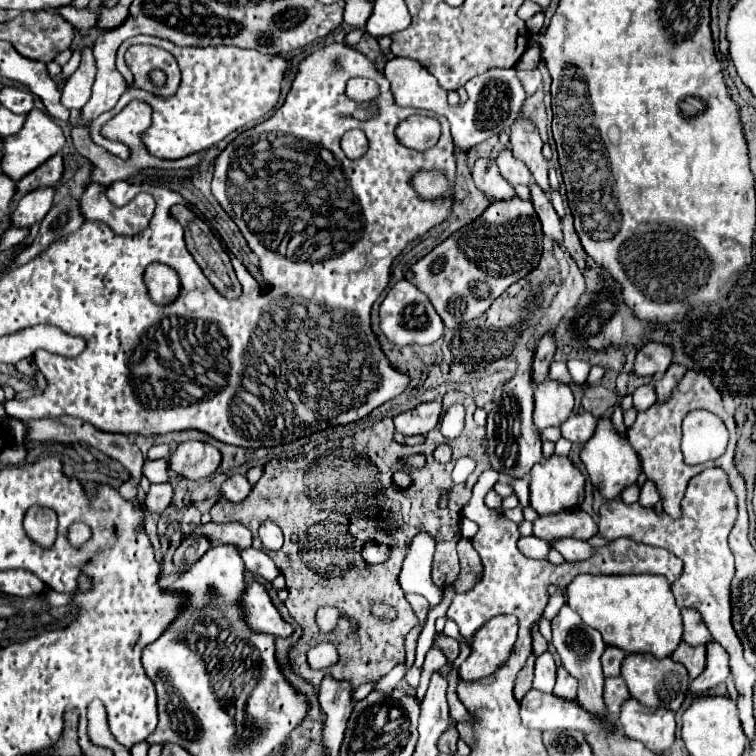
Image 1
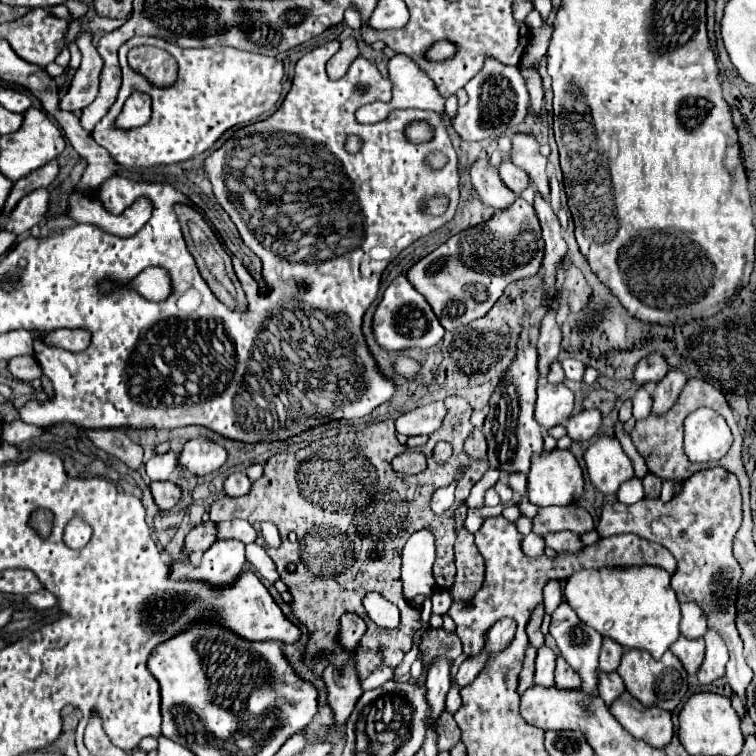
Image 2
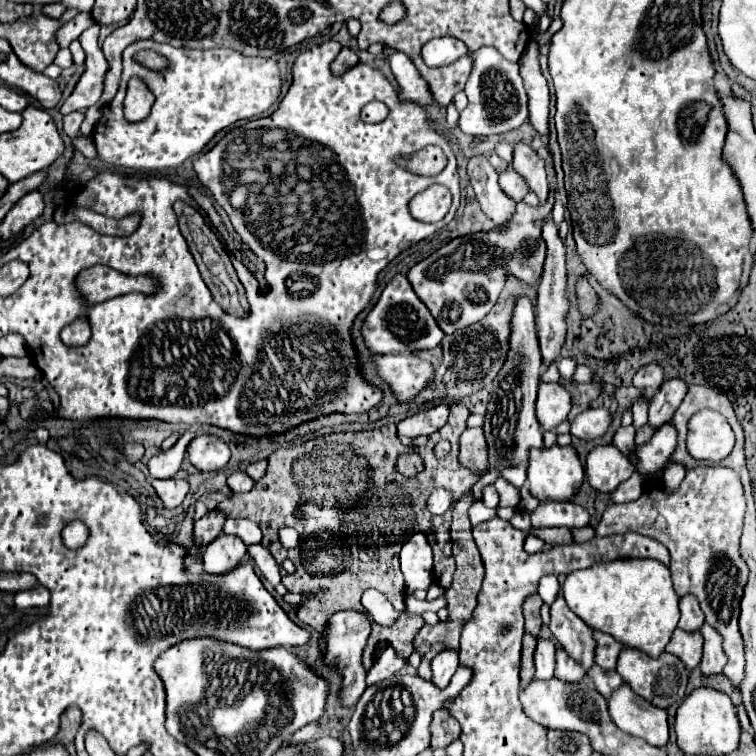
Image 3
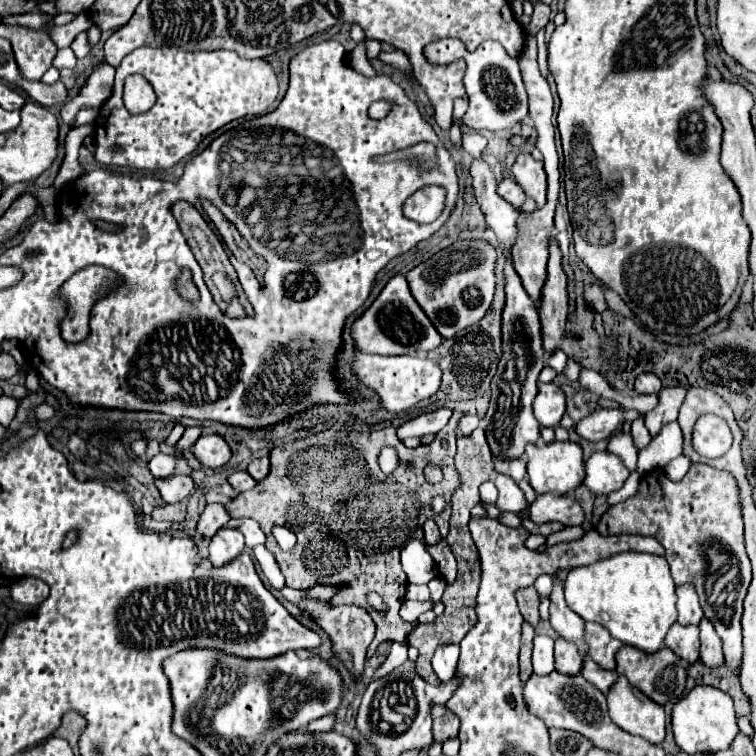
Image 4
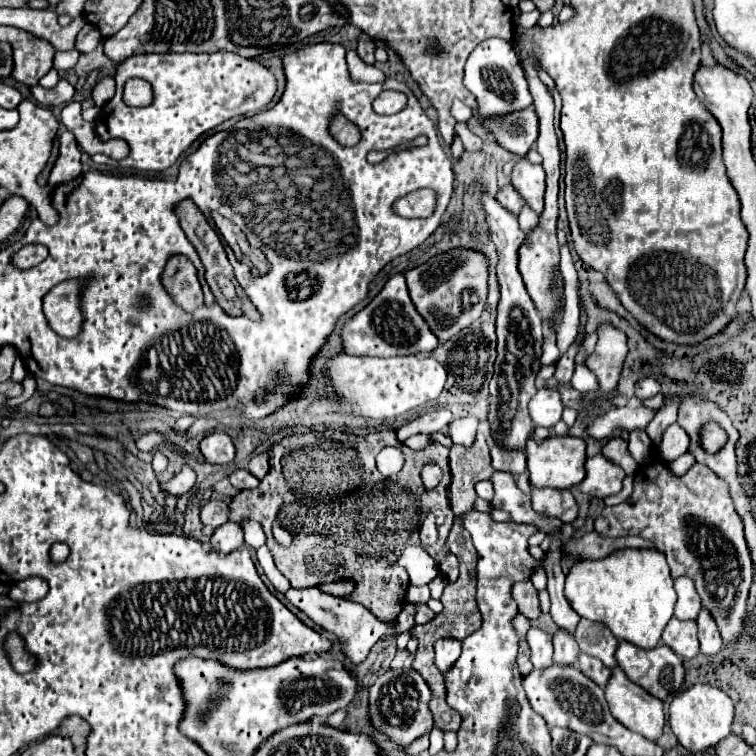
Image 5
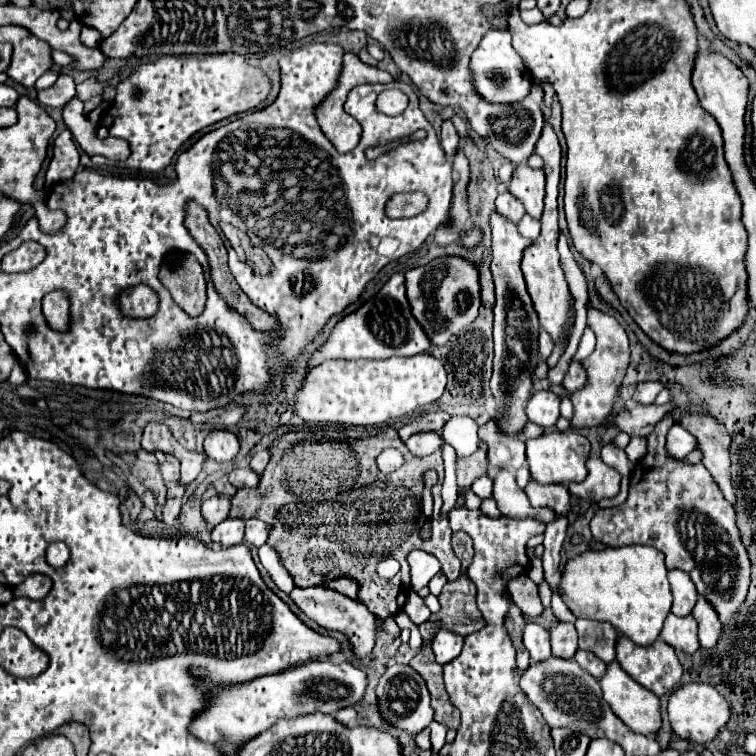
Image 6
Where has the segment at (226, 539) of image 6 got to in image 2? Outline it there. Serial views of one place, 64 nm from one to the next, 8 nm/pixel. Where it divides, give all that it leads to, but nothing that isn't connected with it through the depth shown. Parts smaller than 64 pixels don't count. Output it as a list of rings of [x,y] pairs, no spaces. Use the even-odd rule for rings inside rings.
[[[218,540],[202,556],[196,570],[188,572],[182,580],[204,582],[216,590],[232,586],[246,568],[244,544],[238,540]]]

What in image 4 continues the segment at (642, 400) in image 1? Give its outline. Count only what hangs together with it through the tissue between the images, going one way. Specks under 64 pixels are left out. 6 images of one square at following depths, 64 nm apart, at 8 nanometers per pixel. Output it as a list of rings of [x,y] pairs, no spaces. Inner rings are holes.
[[[636,418],[636,420],[632,422],[632,436],[634,436],[634,440],[636,440],[636,446],[638,446],[638,448],[648,446],[648,440],[650,440],[652,436],[646,432],[644,418]]]

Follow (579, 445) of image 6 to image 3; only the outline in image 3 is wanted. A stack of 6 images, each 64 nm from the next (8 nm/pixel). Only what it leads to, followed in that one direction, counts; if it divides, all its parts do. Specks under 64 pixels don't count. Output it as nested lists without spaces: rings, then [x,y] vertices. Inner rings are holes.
[[[552,446],[552,448],[540,448],[540,450],[532,450],[530,452],[530,466],[528,466],[528,488],[530,494],[540,500],[540,502],[548,502],[548,500],[572,500],[572,496],[580,490],[584,480],[584,468],[578,460],[578,454],[572,446]]]

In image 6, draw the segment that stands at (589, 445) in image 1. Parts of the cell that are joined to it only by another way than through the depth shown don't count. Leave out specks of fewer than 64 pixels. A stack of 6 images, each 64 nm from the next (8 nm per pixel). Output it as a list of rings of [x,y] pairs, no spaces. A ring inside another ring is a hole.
[[[590,458],[586,462],[586,468],[588,468],[586,480],[572,482],[568,486],[572,496],[578,496],[590,502],[600,502],[620,492],[620,474],[614,468],[606,466],[600,458]]]

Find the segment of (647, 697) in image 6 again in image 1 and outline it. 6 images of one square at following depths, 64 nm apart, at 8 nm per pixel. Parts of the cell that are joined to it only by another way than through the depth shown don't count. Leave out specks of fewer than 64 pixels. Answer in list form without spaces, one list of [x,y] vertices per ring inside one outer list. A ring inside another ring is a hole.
[[[634,698],[624,704],[618,716],[618,724],[622,726],[622,732],[628,738],[642,742],[654,754],[662,754],[674,742],[674,714],[664,708],[650,710]]]

